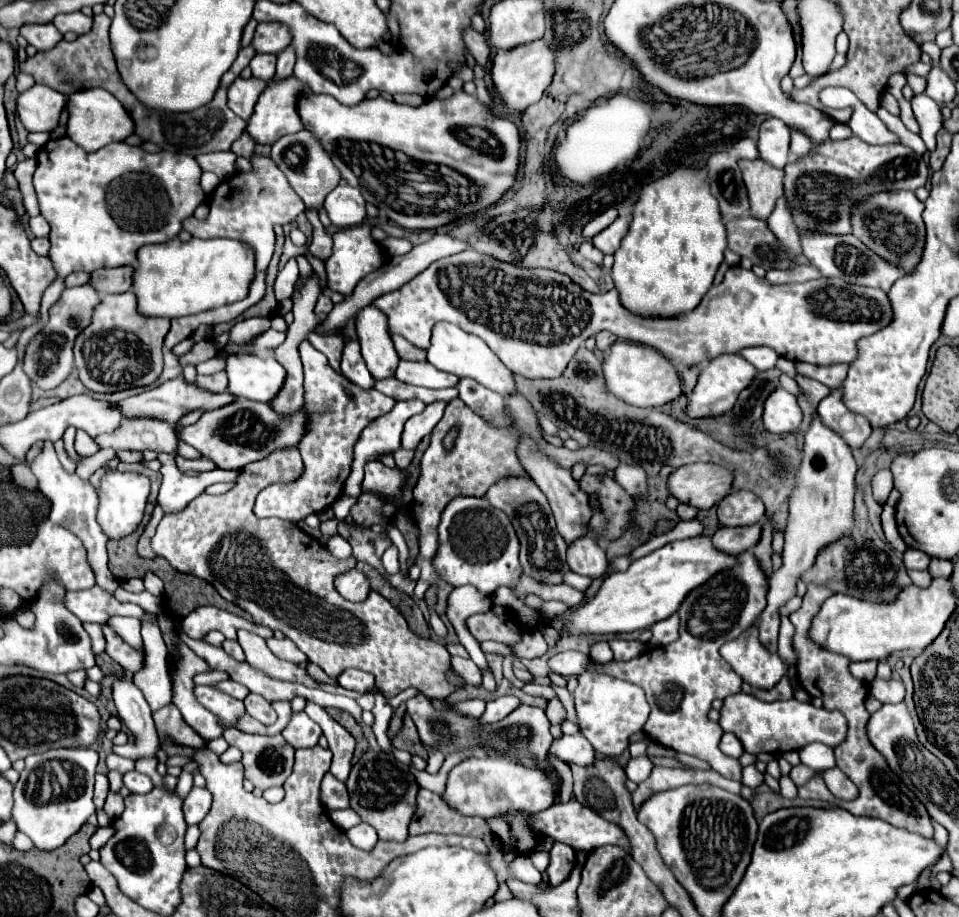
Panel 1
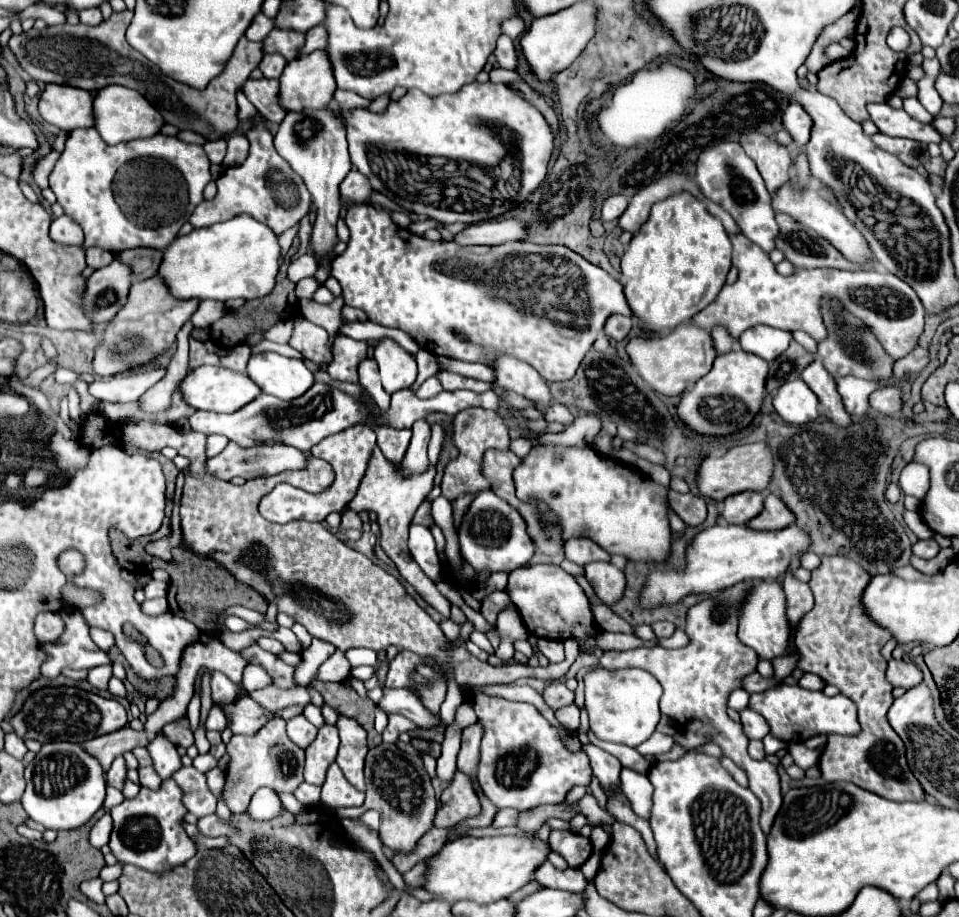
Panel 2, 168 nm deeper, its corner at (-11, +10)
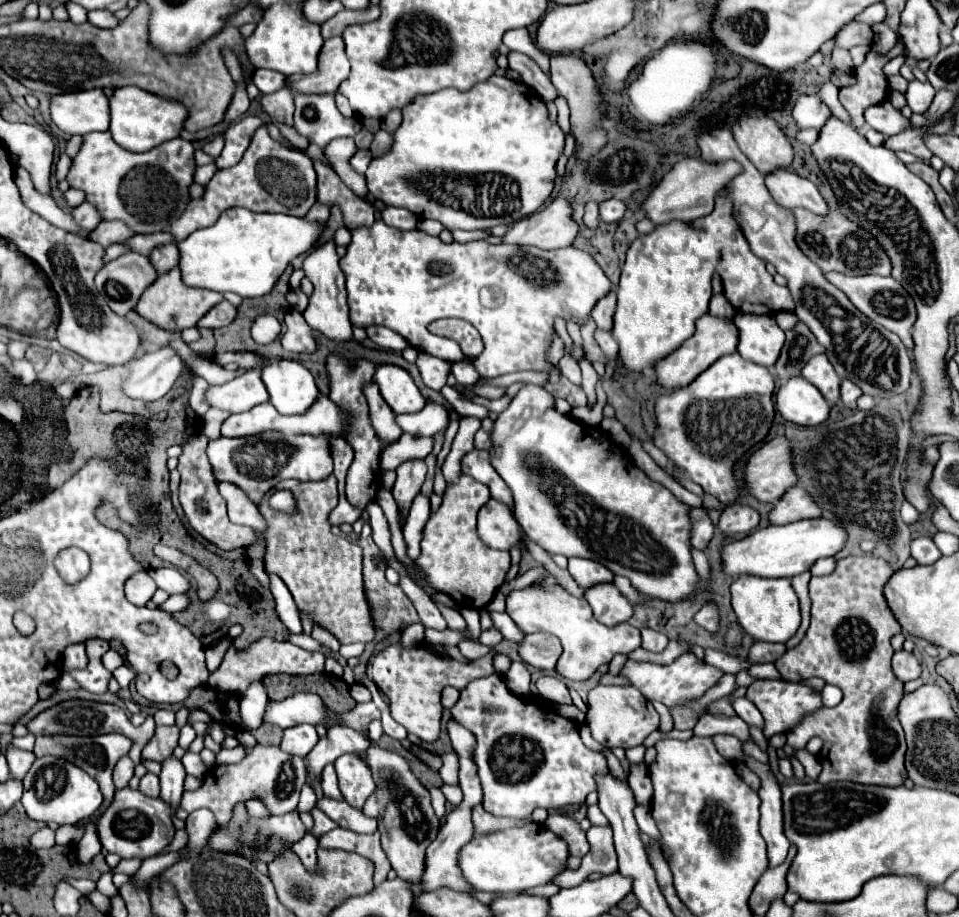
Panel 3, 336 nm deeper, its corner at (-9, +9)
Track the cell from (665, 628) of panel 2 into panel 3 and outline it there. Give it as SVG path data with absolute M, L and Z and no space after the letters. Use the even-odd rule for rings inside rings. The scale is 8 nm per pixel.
M643 628L641 630L641 636L643 636L643 644L641 648L649 650L649 652L663 652L667 648L667 636L661 634L661 632L655 632L651 628Z

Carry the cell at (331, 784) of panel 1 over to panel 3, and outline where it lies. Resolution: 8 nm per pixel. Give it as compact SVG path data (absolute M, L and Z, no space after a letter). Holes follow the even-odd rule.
M327 764L323 768L323 794L329 796L329 798L341 800L341 792L339 792L339 786L337 786L337 776L335 776L333 764Z

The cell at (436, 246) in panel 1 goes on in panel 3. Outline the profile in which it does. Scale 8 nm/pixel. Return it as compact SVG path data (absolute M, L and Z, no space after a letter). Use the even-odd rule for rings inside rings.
M559 196L547 208L541 208L511 226L511 230L503 236L503 242L557 250L571 246L577 234L579 222L573 218L571 202Z

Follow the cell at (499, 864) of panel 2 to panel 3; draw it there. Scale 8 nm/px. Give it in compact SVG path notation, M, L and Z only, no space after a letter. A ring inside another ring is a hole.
M527 822L519 828L497 830L491 834L475 836L461 848L459 866L465 878L481 892L519 892L533 886L549 884L567 866L567 842L547 830L543 824Z

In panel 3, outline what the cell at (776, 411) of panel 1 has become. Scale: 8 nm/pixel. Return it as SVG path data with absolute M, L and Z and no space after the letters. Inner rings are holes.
M803 376L785 382L775 396L775 406L781 416L801 426L819 426L829 418L831 406L823 394Z

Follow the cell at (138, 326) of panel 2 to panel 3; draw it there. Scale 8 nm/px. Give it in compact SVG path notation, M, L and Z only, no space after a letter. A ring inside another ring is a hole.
M173 268L165 274L161 274L157 278L157 282L153 282L153 286L149 286L149 290L145 290L145 294L141 296L139 304L135 306L135 310L151 320L153 324L167 328L167 330L185 330L195 326L215 304L223 302L223 294L221 292L213 292L213 290L203 290L203 288L191 288L183 282L181 278L181 270Z

